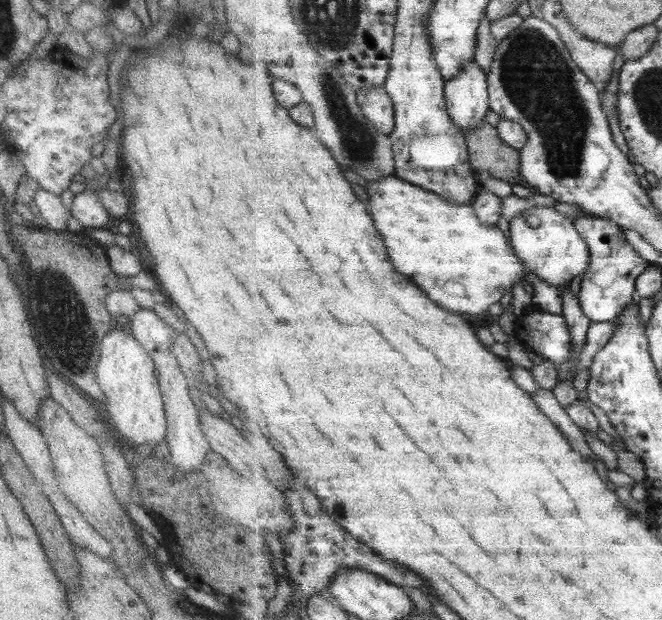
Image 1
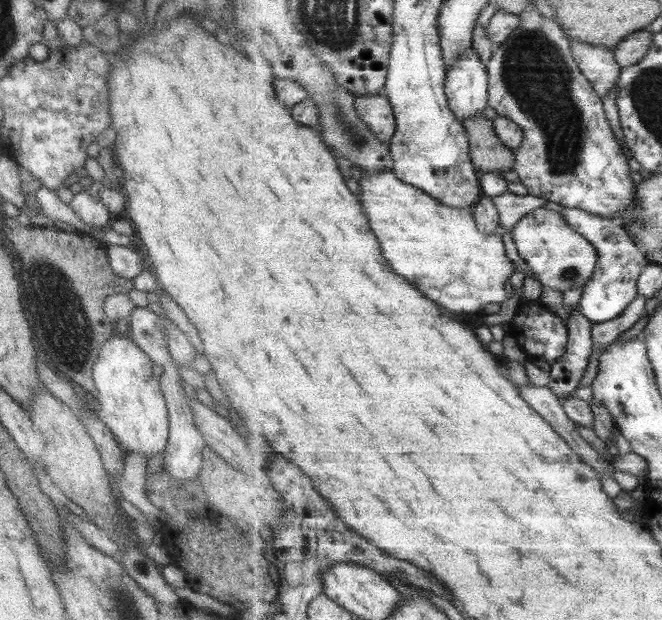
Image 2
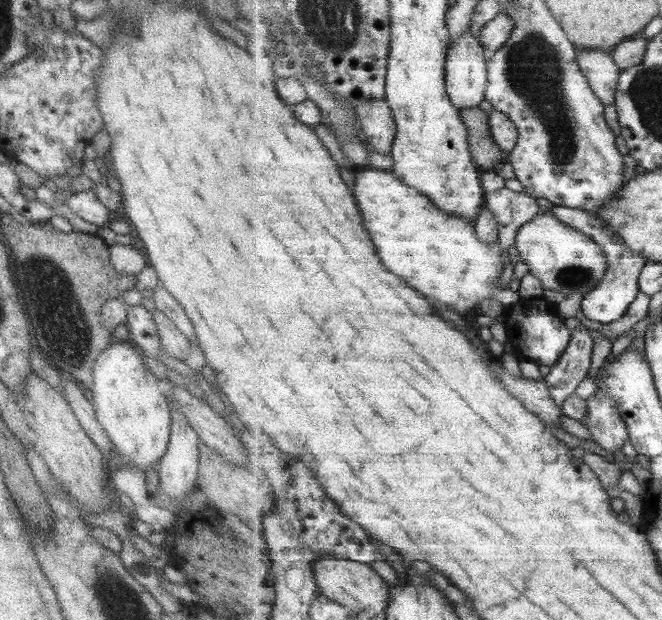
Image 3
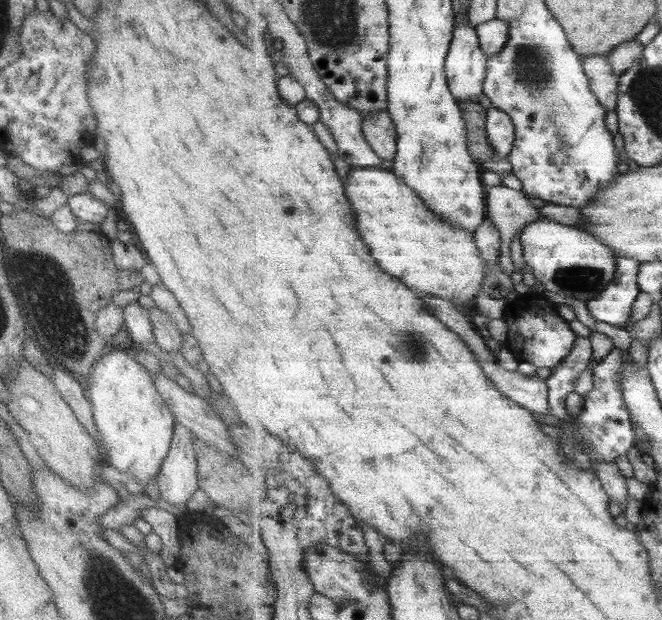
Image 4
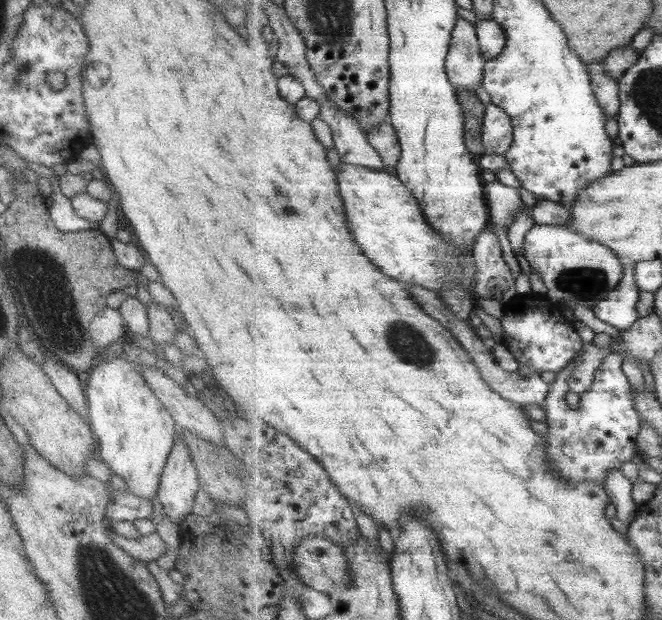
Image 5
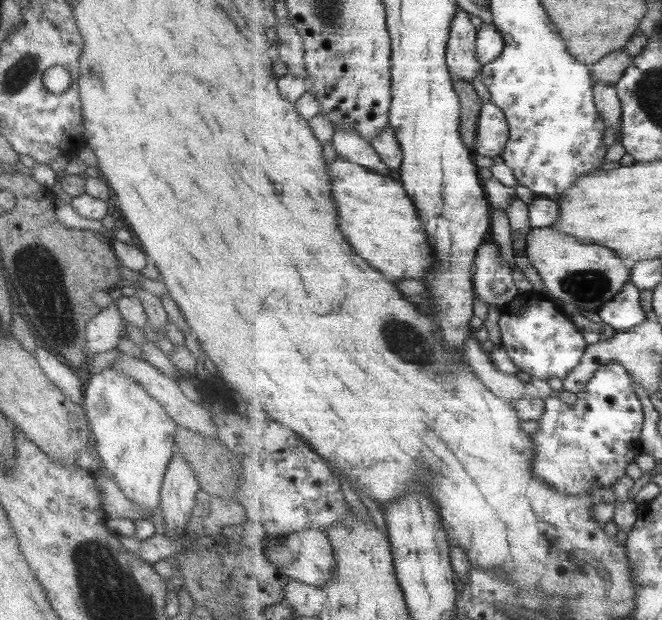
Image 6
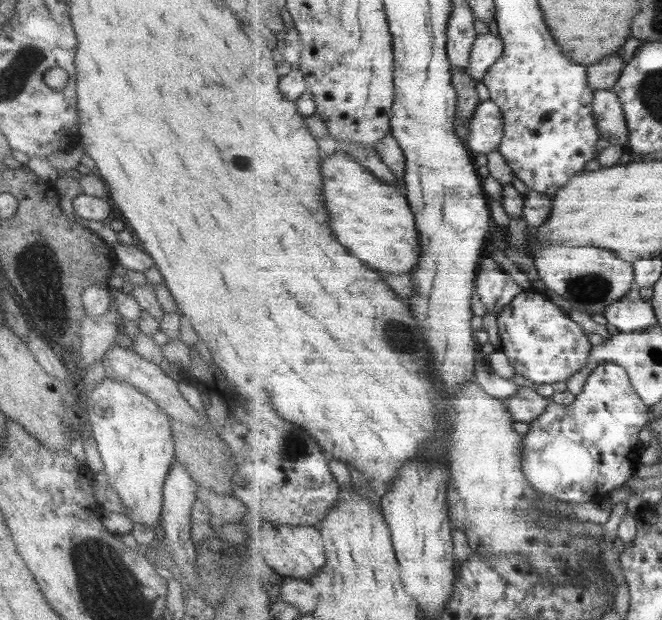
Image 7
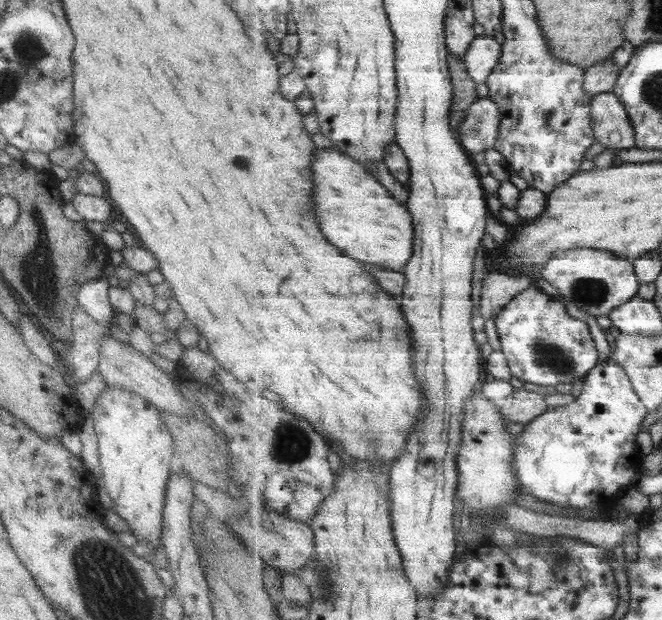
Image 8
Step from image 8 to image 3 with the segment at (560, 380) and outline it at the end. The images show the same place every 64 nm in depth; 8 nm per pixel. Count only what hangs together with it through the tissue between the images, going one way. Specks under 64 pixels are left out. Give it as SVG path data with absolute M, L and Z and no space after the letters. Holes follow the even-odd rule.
M543 296L519 300L517 304L511 305L507 318L508 340L515 348L515 355L549 367L557 364L573 338L573 331L567 328L567 322L564 320L563 314L559 314L559 306L547 301Z

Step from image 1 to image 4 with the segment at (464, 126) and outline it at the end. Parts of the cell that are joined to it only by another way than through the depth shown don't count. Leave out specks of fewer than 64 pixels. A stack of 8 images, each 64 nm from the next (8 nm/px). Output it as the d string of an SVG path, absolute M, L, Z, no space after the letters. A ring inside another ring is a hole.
M468 23L456 27L446 60L446 75L457 102L477 102L483 96L488 57L476 28Z

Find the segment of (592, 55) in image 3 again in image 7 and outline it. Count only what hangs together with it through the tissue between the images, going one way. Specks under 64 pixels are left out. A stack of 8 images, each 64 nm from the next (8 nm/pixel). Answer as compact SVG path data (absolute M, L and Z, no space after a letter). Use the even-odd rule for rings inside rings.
M612 89L594 91L594 114L602 137L607 138L609 144L617 144L626 149L630 134L618 94Z

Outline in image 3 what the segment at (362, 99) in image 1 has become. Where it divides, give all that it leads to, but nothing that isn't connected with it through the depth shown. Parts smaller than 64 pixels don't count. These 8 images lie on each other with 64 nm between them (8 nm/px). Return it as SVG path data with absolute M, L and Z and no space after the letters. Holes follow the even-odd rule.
M386 99L359 102L354 109L367 140L383 154L391 154L398 126Z

